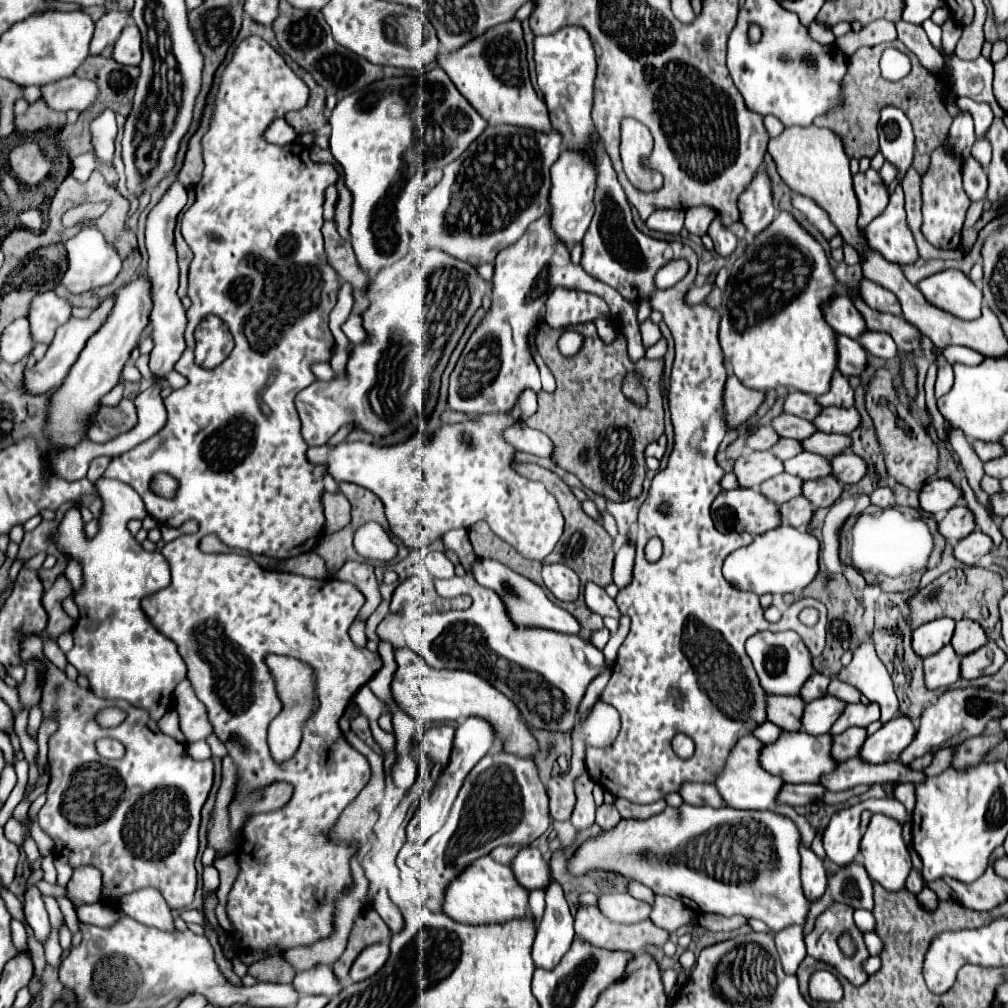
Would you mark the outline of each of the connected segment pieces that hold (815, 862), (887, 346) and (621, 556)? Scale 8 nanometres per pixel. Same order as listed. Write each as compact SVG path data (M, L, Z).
M801 847L801 885L805 897L809 897L811 903L821 899L827 889L823 861L811 849L805 847Z
M867 331L861 335L859 343L875 357L881 359L895 359L897 357L897 345L891 335L887 333L877 333L877 331Z
M627 539L623 543L623 547L617 551L615 555L615 569L613 569L613 583L623 589L625 585L629 585L631 581L631 573L633 573L633 557L635 557L635 549L633 549L633 541Z

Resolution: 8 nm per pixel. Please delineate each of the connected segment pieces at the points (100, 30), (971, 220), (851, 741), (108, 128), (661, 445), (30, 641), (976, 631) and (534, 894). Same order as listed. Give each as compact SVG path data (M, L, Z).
M111 11L105 13L97 25L95 25L95 35L91 41L91 55L99 55L107 47L115 47L117 37L121 35L121 29L127 25L127 13L125 11Z
M983 201L972 202L967 211L963 227L969 228L969 226L973 226L981 218L983 209L984 209Z
M851 727L841 735L833 735L833 757L837 761L847 761L861 753L861 745L867 739L867 731L863 727Z
M109 109L103 111L99 115L99 121L91 121L91 133L93 133L93 145L95 145L99 161L113 163L115 137L117 137L115 113L109 111Z
M661 435L659 441L651 443L651 445L645 449L645 455L647 455L647 457L657 457L657 459L661 459L663 453L665 453L665 443L667 443L667 439L665 439L665 435Z
M25 637L25 639L21 641L21 659L23 659L23 661L35 659L35 657L41 659L41 657L43 657L41 649L43 649L43 641L41 641L39 637Z
M969 619L957 621L951 645L959 655L969 655L979 647L983 647L985 643L987 643L987 635L981 629L981 625L977 625L977 621L969 621Z
M536 889L529 893L530 914L538 924L545 910L545 889Z

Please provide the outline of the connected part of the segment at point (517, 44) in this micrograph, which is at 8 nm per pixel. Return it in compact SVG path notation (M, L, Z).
M511 19L485 31L481 37L475 37L461 49L439 53L437 65L449 75L461 95L489 125L509 123L519 127L531 127L537 131L551 129L545 101L535 93L529 79L527 47L519 19Z

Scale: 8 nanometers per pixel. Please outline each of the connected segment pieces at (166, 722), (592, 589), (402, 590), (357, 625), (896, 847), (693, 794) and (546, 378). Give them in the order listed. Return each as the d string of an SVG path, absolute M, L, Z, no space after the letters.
M171 707L169 713L165 713L165 717L161 717L161 721L159 721L157 725L159 725L159 729L161 729L165 735L171 735L171 737L175 737L177 741L185 743L181 731L179 731L179 713L175 711L175 707Z
M587 583L585 585L585 601L589 605L589 609L595 609L595 613L599 613L601 617L615 617L621 619L621 611L615 605L615 599L611 599L605 589L601 589L595 583Z
M409 577L405 579L393 593L393 599L391 599L391 611L399 611L403 605L407 603L413 603L421 597L421 591L423 591L423 585L421 585L421 579L419 577Z
M355 621L355 623L351 625L351 629L349 629L349 635L351 635L351 639L353 639L355 647L365 647L365 645L367 645L367 637L365 637L365 623Z
M873 815L871 823L861 839L861 855L863 855L863 867L869 873L869 879L883 885L885 891L899 891L905 887L907 875L911 871L911 857L907 851L907 845L901 835L901 823L887 815Z
M685 783L679 789L681 797L689 805L711 805L711 807L725 807L725 801L721 801L721 795L717 793L717 787L707 783Z
M535 352L533 354L533 360L535 361L539 369L542 389L547 392L553 392L556 388L555 379L552 373L549 371L549 368L545 365L539 352Z

